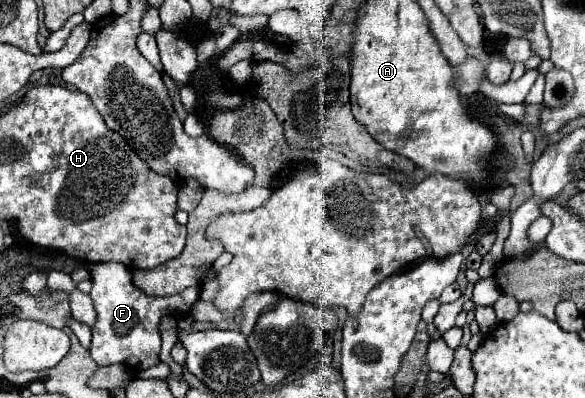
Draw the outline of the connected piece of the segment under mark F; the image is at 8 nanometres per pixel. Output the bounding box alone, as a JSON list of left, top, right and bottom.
[89,263,199,371]

